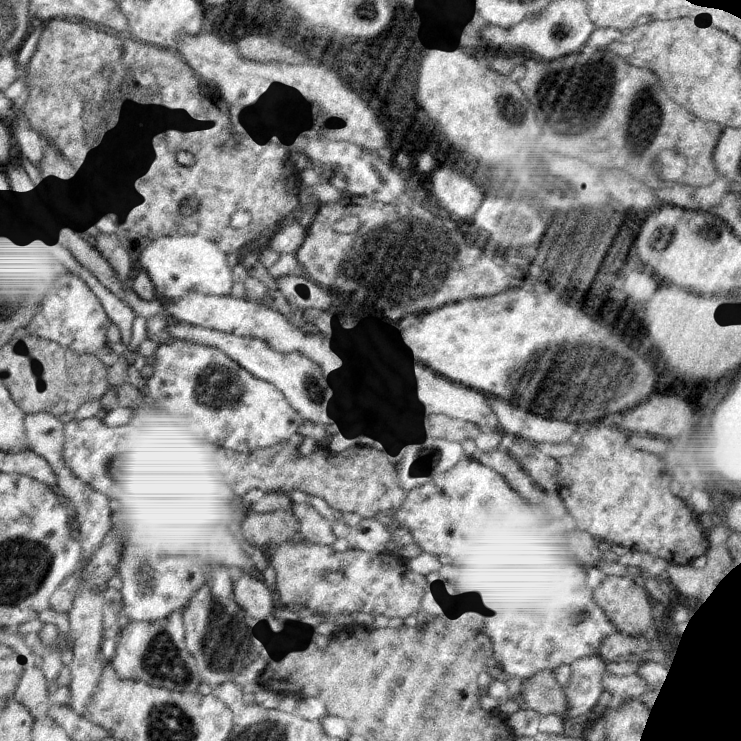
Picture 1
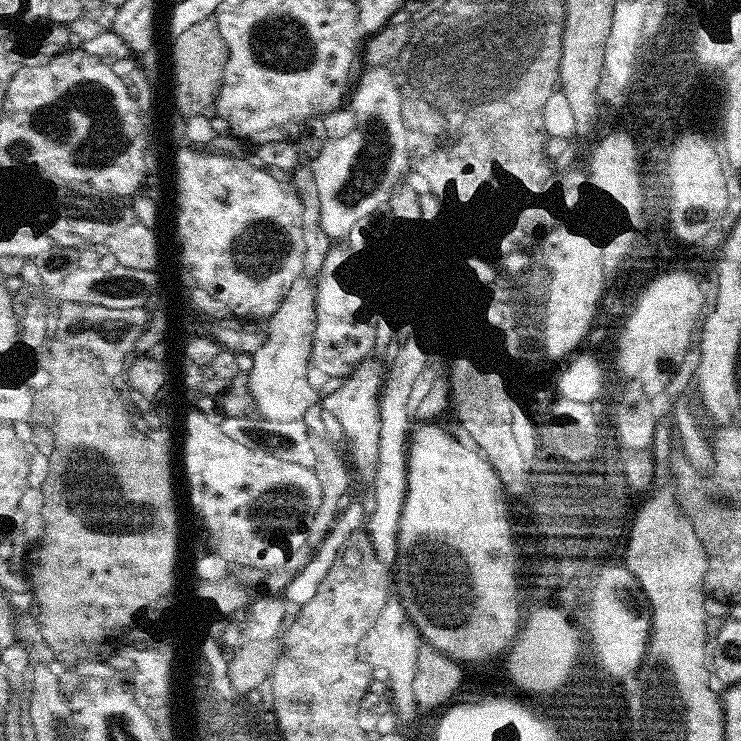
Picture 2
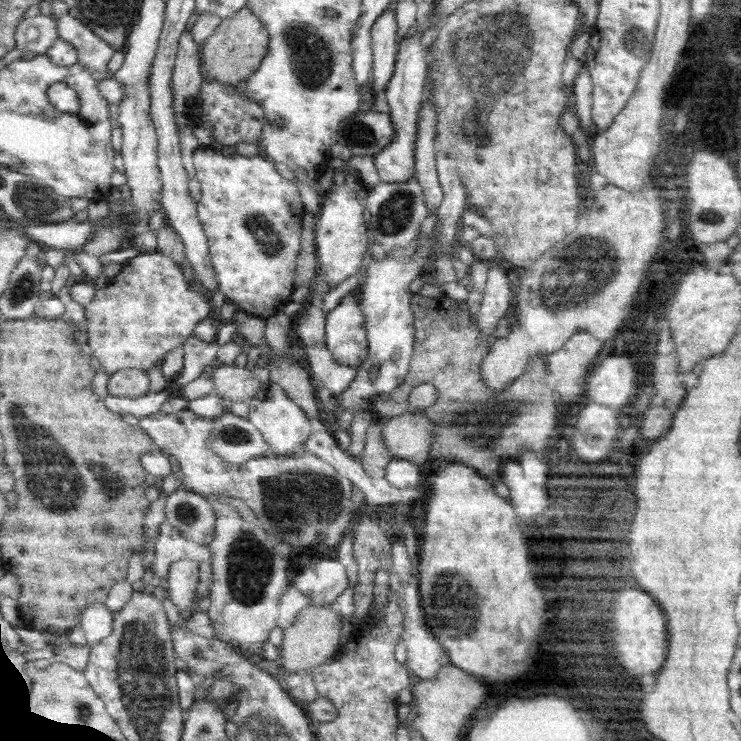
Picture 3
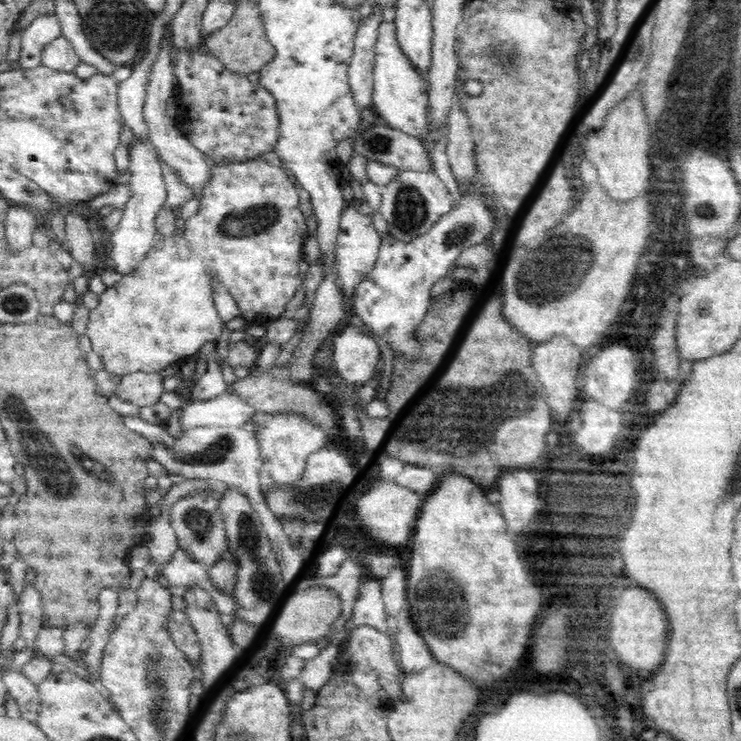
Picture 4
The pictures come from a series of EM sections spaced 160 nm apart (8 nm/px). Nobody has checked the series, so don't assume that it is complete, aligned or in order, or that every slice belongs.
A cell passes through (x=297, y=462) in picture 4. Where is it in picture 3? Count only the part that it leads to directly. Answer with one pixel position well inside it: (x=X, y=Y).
(x=285, y=425)

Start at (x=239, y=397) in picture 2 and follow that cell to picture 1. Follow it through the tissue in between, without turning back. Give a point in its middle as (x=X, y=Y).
(x=361, y=478)

